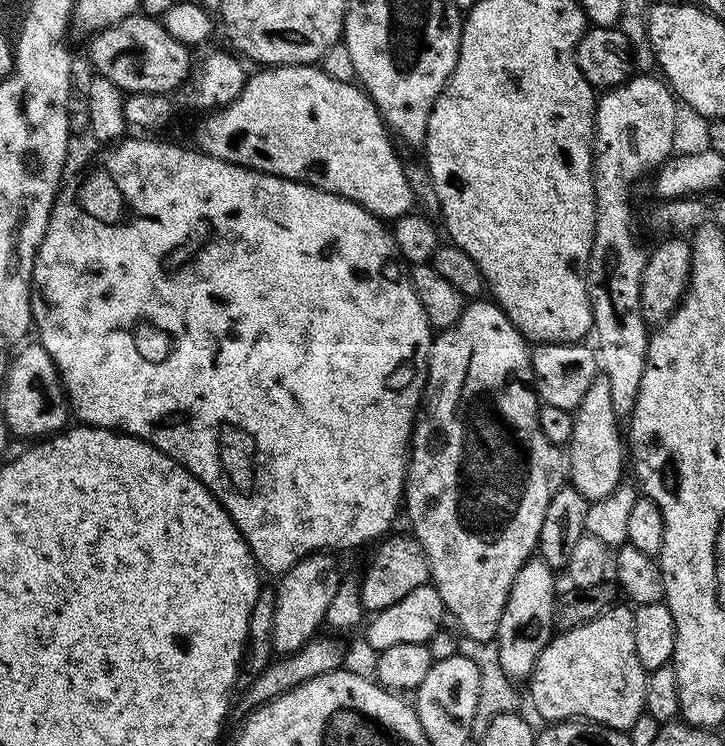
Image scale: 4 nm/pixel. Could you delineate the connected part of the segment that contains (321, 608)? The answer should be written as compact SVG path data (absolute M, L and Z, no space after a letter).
M327 551L316 552L298 561L289 572L279 577L280 585L275 585L276 605L274 606L272 646L277 653L287 654L298 649L321 631L330 602L338 590L342 573L336 569L335 555Z

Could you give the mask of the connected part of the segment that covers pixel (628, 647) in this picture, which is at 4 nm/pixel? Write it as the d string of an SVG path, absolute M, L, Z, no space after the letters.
M620 607L607 608L598 618L594 618L594 622L586 622L586 626L553 635L542 650L526 687L532 695L532 704L536 707L537 714L544 722L579 718L590 720L594 724L605 724L608 728L627 730L634 726L639 716L645 715L646 673L634 650L632 608Z

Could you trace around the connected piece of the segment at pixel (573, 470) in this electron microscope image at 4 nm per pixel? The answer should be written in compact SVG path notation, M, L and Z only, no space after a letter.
M602 374L597 375L596 380L586 390L578 409L579 415L592 416L589 420L577 419L572 438L566 448L566 476L571 487L578 490L589 502L601 500L610 494L625 479L626 472L626 440L620 432L608 420L599 420L596 416L616 416L614 402L610 402L610 378Z

